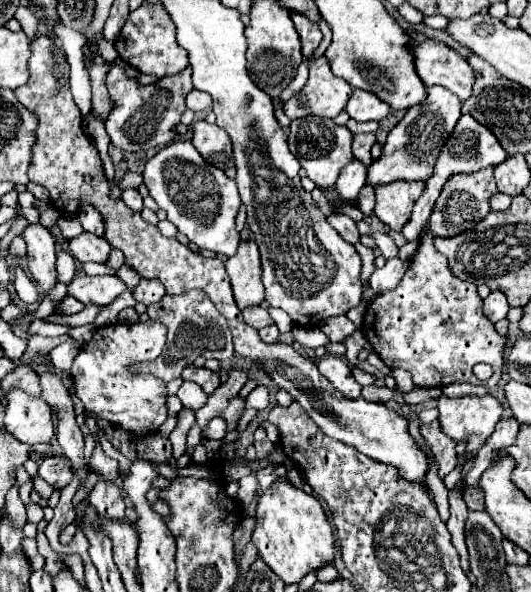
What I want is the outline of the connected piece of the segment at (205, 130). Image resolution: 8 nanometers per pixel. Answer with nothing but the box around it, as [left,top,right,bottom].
[191,121,235,171]

